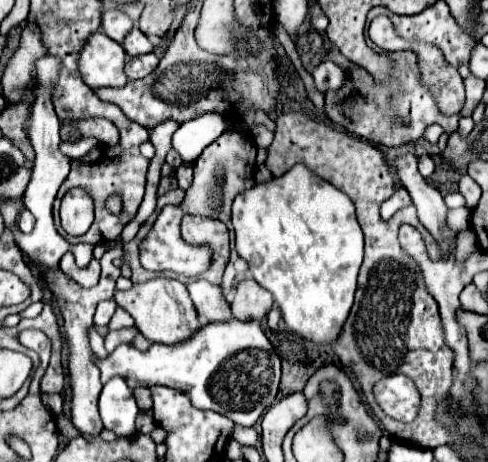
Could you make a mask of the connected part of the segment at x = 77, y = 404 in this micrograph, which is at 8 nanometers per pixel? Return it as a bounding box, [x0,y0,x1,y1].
[29,248,121,436]

